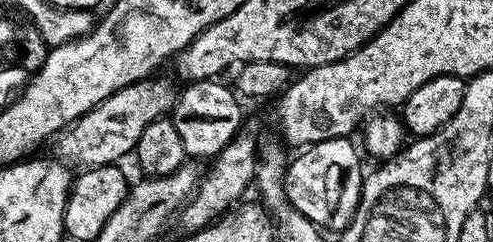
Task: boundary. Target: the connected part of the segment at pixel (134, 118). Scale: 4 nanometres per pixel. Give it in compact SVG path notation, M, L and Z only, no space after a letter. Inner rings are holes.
M149 76L140 79L139 82L131 82L126 88L122 88L118 92L114 92L106 100L102 100L94 108L90 108L90 112L86 112L78 121L70 123L68 127L61 130L51 143L51 153L55 155L59 161L67 164L72 168L91 168L93 166L110 166L119 163L119 158L124 158L135 151L138 144L138 136L142 136L142 132L146 130L146 124L150 124L158 118L163 118L172 109L172 105L176 102L178 93L177 87L172 87L164 78L156 78L160 76Z

